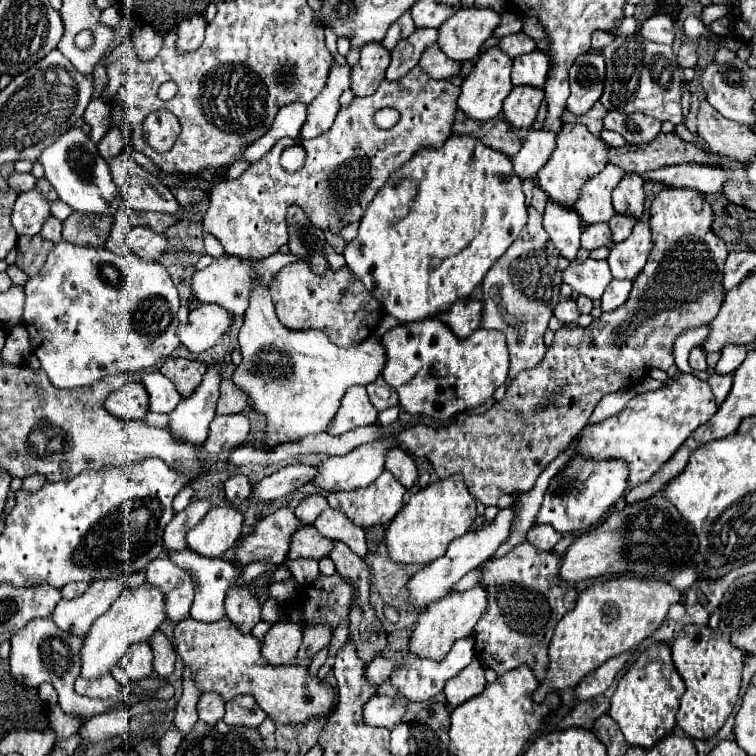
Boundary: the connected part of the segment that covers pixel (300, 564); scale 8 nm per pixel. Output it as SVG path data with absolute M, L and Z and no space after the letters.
M287 559L289 567L291 567L291 573L293 573L293 579L299 583L299 585L305 585L307 581L313 581L317 575L319 575L319 561L315 559Z

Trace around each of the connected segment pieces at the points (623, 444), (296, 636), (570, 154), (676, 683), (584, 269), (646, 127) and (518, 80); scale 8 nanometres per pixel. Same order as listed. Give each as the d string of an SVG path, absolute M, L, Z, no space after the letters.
M683 373L679 379L657 391L635 395L619 415L583 431L577 453L599 459L619 457L627 461L631 469L629 487L635 487L657 473L659 467L681 447L681 443L715 413L717 403L707 381Z
M277 621L263 639L261 653L271 665L287 665L297 655L303 631L289 621Z
M567 123L563 127L563 133L559 133L557 137L557 147L551 153L547 165L539 171L537 177L537 185L547 193L547 197L561 205L561 207L573 207L577 203L577 199L581 197L581 189L583 185L597 175L599 171L603 171L603 167L607 165L607 145L591 135L581 123Z
M655 643L649 649L645 649L619 679L611 697L609 715L617 721L629 745L649 749L649 745L655 745L659 739L663 739L675 729L675 713L679 709L683 693L685 683L673 665L671 645Z
M587 259L585 263L571 263L563 271L563 283L569 283L573 291L589 299L599 299L611 279L613 277L607 261Z
M607 111L607 115L603 117L603 129L621 133L633 145L643 145L659 135L661 121L643 113L627 115L619 111Z
M531 51L525 55L519 55L513 59L511 69L511 81L513 85L531 85L531 87L543 87L543 81L547 77L549 61L545 53Z

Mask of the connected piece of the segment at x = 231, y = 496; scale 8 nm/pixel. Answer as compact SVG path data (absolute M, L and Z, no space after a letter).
M237 473L235 477L229 477L225 481L225 495L229 501L247 501L251 495L251 483L243 473Z

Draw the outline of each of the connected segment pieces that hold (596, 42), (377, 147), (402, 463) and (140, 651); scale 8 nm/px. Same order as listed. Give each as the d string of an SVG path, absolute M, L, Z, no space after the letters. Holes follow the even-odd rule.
M595 31L591 39L593 39L593 49L595 49L595 51L601 51L607 43L613 41L613 35L607 33L607 31Z
M419 67L411 69L405 77L397 79L397 81L385 79L373 95L357 97L349 107L341 109L333 127L327 133L323 133L315 139L299 139L299 145L305 147L305 151L307 151L307 161L305 161L303 169L299 169L295 173L287 173L279 165L281 151L289 145L295 145L295 139L287 137L287 139L275 143L275 147L271 149L271 153L267 153L267 157L263 157L263 161L251 163L237 179L217 183L211 189L211 207L203 217L203 227L221 241L225 253L239 255L239 257L255 257L255 259L269 257L269 255L277 253L281 245L287 245L285 213L287 213L289 205L299 205L317 229L321 229L321 231L329 229L331 233L341 233L341 229L345 225L349 225L353 221L361 221L361 217L365 215L375 193L419 149L425 149L425 147L439 149L443 145L443 141L449 139L451 117L457 111L455 109L455 97L459 97L459 87L451 85L449 81L431 79ZM383 107L397 109L401 115L399 123L387 131L377 129L373 125L373 113L377 109L383 109Z
M393 447L387 451L385 455L385 469L391 471L395 475L395 479L399 483L403 483L407 489L415 483L417 479L417 467L415 467L415 461L413 457L403 451L401 447Z
M139 643L139 645L131 645L131 649L125 653L123 661L121 661L125 673L133 681L141 681L141 679L149 679L153 669L153 651L149 643Z

